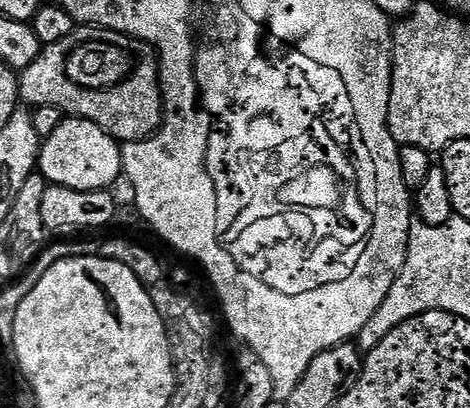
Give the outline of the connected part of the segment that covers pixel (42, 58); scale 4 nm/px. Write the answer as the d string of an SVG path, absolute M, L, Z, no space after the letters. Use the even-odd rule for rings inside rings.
M79 25L63 40L44 46L39 52L37 61L33 61L33 65L29 65L19 72L19 97L31 109L41 105L54 105L63 111L64 116L93 121L93 125L101 125L101 129L105 129L105 133L118 139L120 144L140 143L142 139L147 139L155 134L163 123L163 86L159 84L159 56L155 52L155 48L139 39L132 39L130 35L116 35L113 29L104 27ZM98 39L113 40L117 46L129 48L132 56L137 60L128 79L124 79L117 86L104 91L85 89L73 81L69 81L67 76L67 58L73 53L73 49L77 49L79 43L92 43Z

